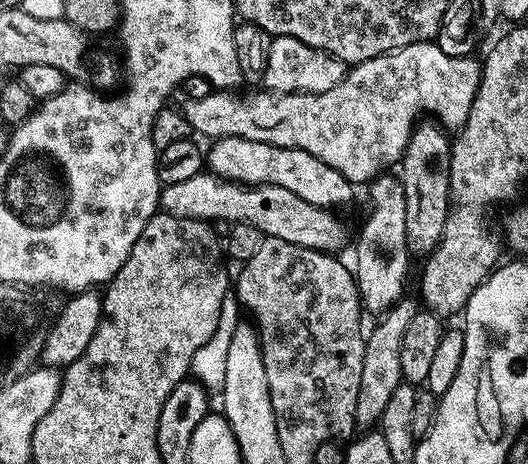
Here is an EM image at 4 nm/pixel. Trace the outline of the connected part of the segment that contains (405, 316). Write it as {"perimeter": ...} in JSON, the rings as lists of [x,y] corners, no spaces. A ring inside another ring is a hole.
{"perimeter":[[[401,298],[389,312],[383,313],[380,320],[367,333],[362,354],[362,382],[358,386],[358,402],[356,403],[356,423],[360,426],[379,425],[382,410],[386,410],[386,402],[390,402],[390,394],[398,390],[404,380],[402,374],[402,337],[406,334],[406,326],[410,326],[410,318],[418,311],[415,299]]]}

